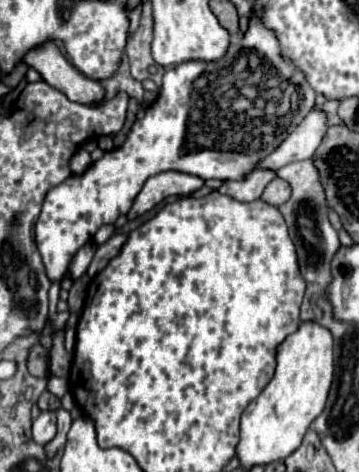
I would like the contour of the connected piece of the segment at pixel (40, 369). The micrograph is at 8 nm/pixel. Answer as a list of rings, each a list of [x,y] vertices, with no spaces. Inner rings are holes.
[[[36,344],[30,348],[28,352],[28,372],[32,376],[44,376],[46,374],[46,368],[48,368],[48,358],[46,358],[46,350]],[[44,354],[44,356],[42,356]]]

